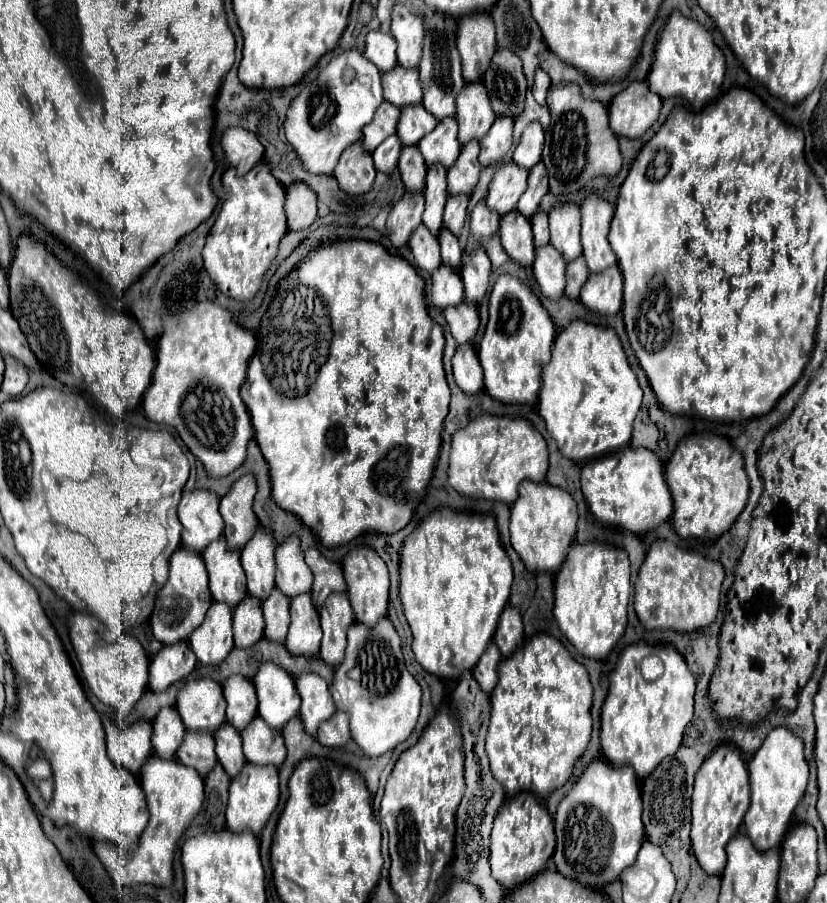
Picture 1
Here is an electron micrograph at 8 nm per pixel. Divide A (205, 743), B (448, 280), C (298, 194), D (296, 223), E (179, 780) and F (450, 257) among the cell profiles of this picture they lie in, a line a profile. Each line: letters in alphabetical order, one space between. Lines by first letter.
A
B
C D
E
F

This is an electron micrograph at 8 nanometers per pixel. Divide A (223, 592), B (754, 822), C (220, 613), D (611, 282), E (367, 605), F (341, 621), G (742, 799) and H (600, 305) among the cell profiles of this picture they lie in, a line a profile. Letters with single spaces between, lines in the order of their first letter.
A
B
C
D H
E
F
G

